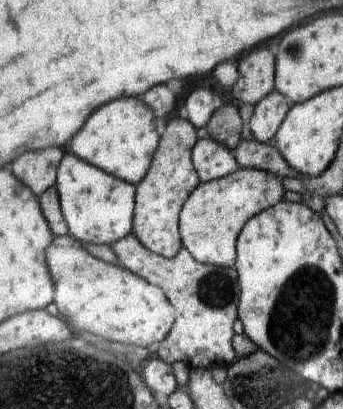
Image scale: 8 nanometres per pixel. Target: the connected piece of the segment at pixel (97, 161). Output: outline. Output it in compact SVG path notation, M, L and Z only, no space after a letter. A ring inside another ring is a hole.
M138 98L112 100L110 104L98 108L90 120L86 120L86 128L82 128L82 132L70 140L68 148L80 160L136 186L146 176L160 142L156 118L152 109Z

